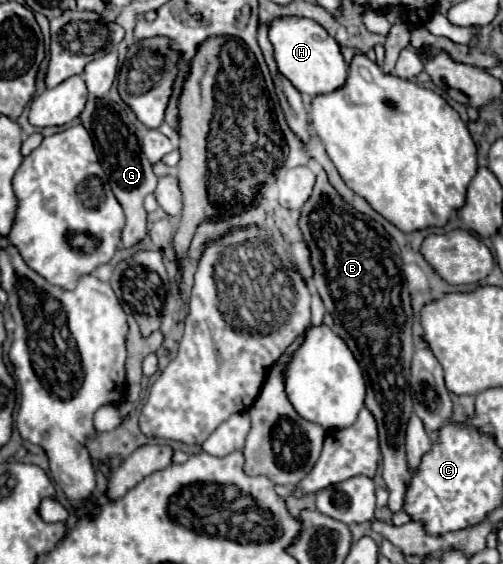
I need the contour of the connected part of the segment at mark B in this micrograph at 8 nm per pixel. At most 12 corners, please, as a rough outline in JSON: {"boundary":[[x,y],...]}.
{"boundary":[[324,170],[310,286],[366,378],[388,508],[412,478],[414,312],[398,244]]}

